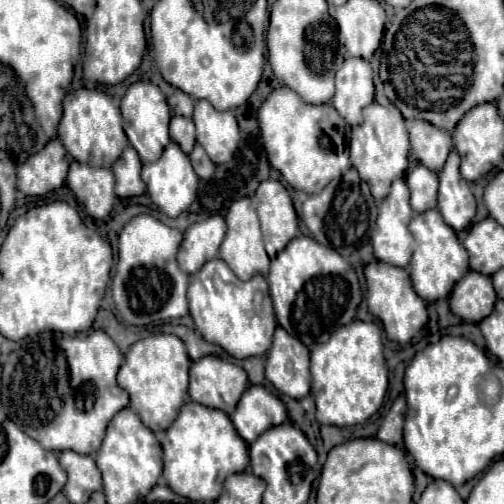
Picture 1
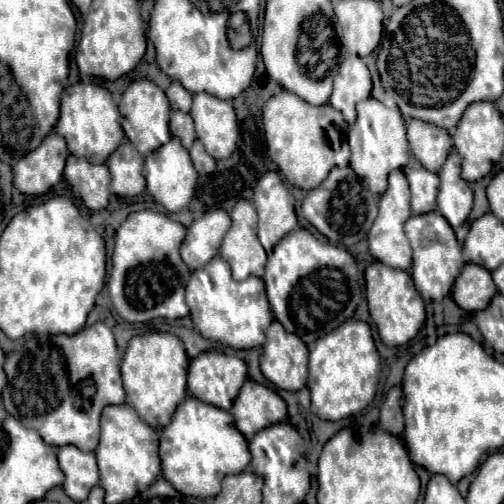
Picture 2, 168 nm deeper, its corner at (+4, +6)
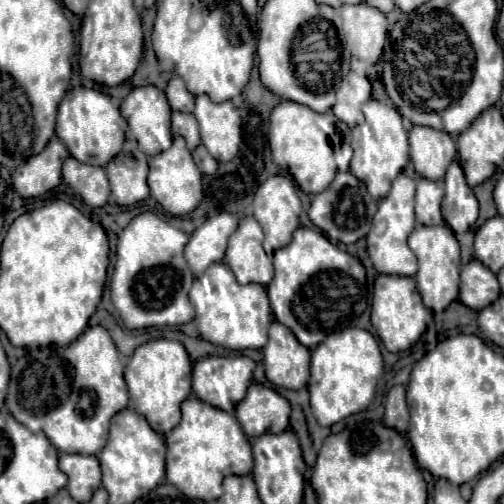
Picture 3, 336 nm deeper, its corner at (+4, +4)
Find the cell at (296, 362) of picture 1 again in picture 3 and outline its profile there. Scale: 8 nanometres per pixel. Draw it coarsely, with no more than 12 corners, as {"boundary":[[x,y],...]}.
{"boundary":[[274,321],[264,351],[266,377],[302,389],[310,351]]}

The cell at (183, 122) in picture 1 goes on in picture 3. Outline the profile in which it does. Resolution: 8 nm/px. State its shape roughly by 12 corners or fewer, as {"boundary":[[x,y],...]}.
{"boundary":[[172,113],[172,133],[186,139],[194,151],[200,135],[194,115]]}

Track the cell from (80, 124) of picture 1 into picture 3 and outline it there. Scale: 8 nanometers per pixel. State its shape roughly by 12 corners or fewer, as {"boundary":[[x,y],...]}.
{"boundary":[[66,91],[56,135],[70,156],[104,167],[124,145],[102,91]]}

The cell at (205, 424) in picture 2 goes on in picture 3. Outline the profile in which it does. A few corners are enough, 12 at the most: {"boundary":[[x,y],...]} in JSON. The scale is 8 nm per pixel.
{"boundary":[[196,397],[166,435],[166,479],[222,495],[254,459],[232,415]]}

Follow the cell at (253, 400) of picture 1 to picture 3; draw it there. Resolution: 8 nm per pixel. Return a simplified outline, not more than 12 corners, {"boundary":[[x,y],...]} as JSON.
{"boundary":[[252,383],[236,405],[248,437],[286,431],[290,403]]}

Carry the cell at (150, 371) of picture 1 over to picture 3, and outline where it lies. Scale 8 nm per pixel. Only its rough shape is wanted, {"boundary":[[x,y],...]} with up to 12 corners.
{"boundary":[[144,343],[124,371],[130,407],[166,435],[192,363],[182,343]]}

